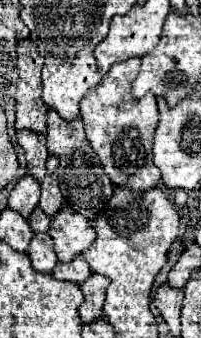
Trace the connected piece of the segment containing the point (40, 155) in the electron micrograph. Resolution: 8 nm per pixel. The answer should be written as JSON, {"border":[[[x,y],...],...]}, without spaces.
{"border":[[[19,130],[17,132],[17,142],[19,146],[25,150],[25,158],[27,158],[27,172],[35,178],[35,180],[43,180],[45,178],[45,160],[49,156],[47,146],[45,146],[45,134],[37,134],[37,132],[25,132]]]}

